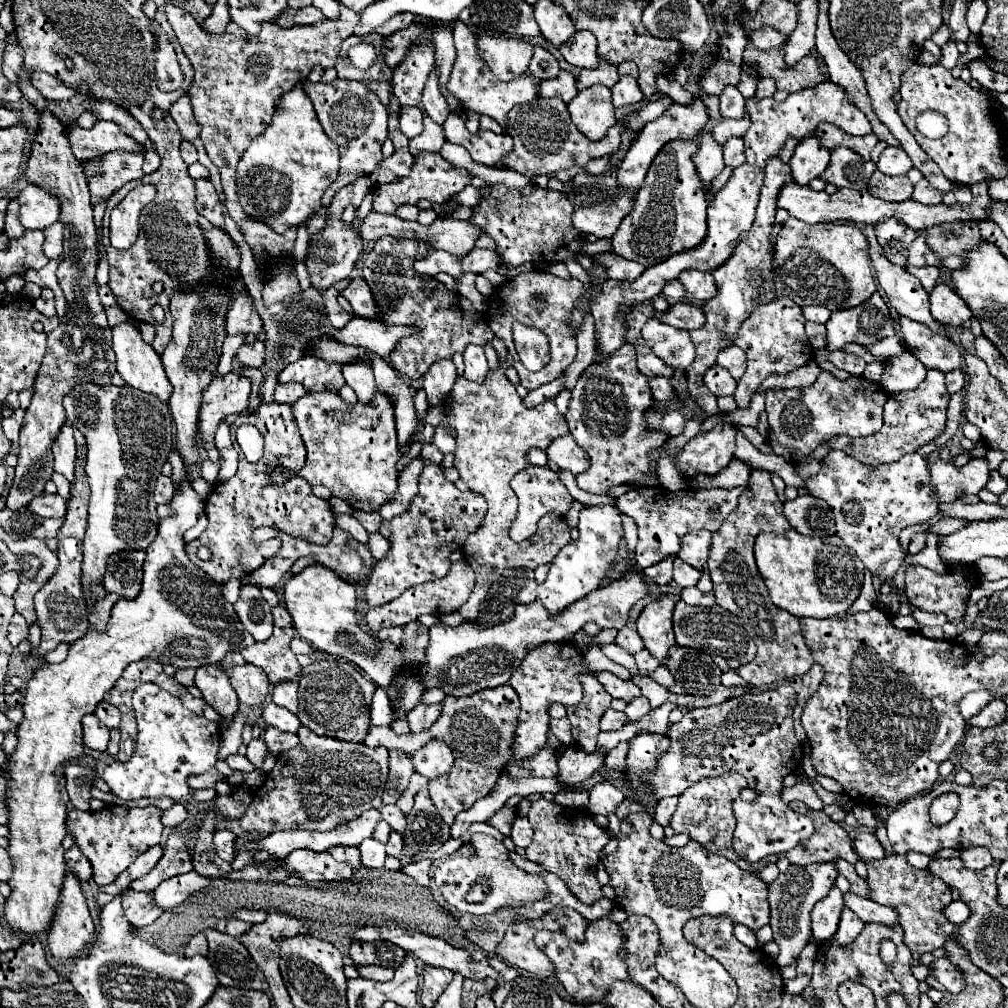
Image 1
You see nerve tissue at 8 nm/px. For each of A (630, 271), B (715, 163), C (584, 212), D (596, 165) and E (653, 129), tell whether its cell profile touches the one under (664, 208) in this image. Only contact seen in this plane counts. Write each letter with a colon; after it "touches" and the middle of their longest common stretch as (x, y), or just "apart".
A: touches (628, 259)
B: touches (694, 162)
C: touches (623, 217)
D: apart
E: touches (660, 149)

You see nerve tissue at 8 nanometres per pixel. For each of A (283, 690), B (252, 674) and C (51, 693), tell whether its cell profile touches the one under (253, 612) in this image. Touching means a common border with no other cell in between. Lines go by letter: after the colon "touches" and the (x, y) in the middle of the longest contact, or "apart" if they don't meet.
A: apart
B: apart
C: touches (242, 623)

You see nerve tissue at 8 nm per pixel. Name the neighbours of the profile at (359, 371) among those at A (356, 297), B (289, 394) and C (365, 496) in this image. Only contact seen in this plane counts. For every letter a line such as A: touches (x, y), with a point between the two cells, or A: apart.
A: apart
B: apart
C: touches (371, 403)

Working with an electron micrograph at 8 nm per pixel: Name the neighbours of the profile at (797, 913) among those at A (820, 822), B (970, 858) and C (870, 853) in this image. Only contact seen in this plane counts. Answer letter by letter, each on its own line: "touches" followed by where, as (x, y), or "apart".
A: touches (812, 863)
B: apart
C: apart

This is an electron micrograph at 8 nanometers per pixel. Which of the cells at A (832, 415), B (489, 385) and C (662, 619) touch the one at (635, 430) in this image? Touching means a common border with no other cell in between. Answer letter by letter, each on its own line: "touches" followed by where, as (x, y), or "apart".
A: apart
B: touches (566, 423)
C: apart

